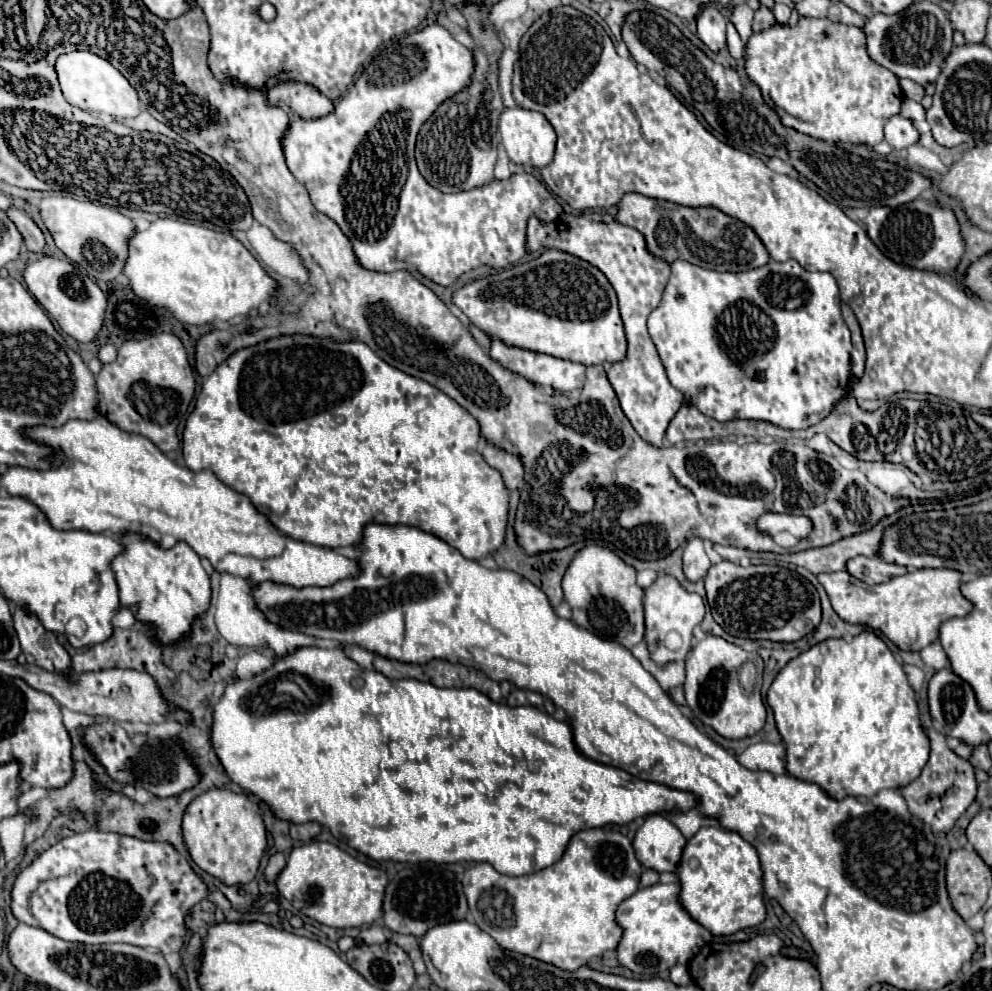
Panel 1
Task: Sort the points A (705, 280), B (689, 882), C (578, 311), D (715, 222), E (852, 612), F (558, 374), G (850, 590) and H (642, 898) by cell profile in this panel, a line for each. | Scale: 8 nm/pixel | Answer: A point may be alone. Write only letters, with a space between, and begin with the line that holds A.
A
B
C
D
E G
F
H

